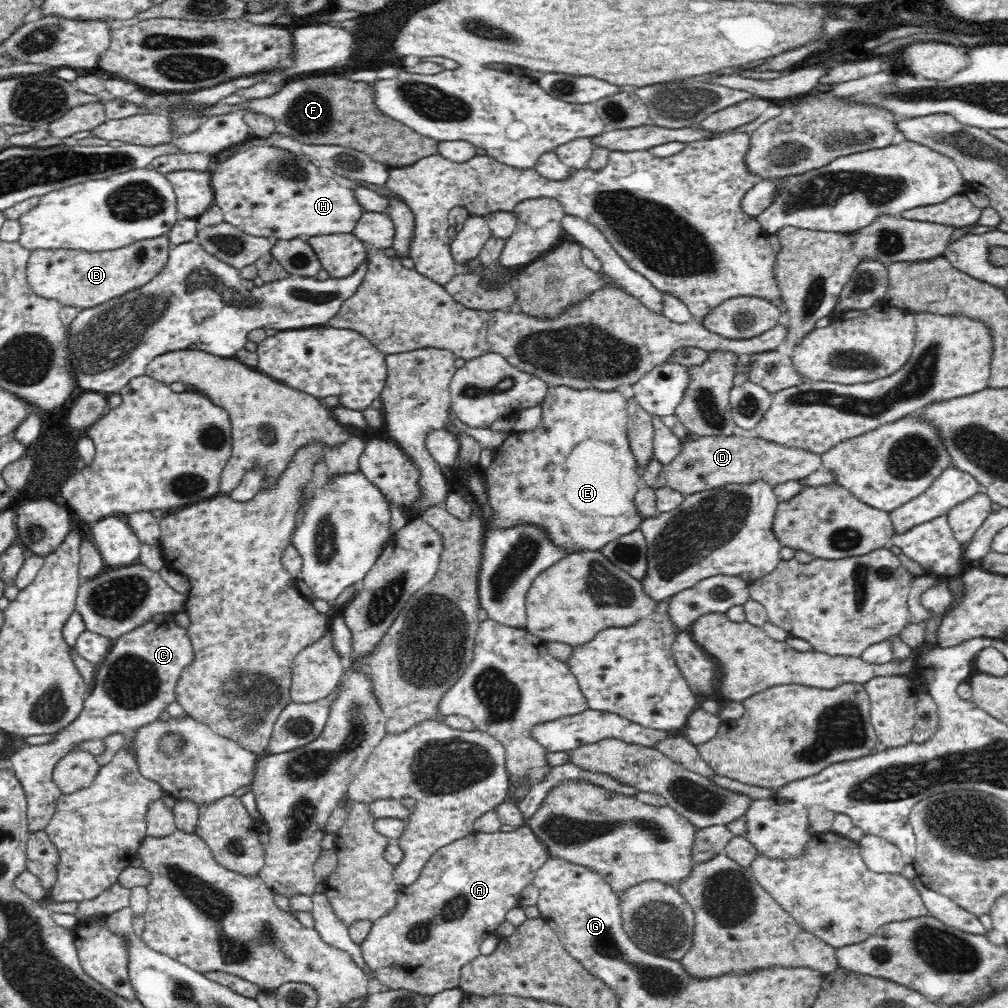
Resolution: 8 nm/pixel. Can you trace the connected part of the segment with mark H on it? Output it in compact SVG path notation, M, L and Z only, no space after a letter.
M256 143L236 149L224 162L213 163L210 174L214 203L224 213L224 221L254 236L307 240L313 236L353 233L366 212L361 208L352 188L340 186L340 182L334 180L331 173L311 164L303 154L296 156L276 145Z

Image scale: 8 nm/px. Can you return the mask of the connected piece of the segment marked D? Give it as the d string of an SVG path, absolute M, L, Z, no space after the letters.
M717 436L684 439L680 454L665 465L666 486L682 494L694 494L726 486L730 482L748 484L763 478L770 486L800 480L822 468L821 454L811 450L788 448L758 437Z

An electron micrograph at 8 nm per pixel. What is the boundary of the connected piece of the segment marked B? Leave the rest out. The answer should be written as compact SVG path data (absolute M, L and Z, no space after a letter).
M164 234L114 250L36 248L30 251L26 262L27 281L30 289L41 298L56 300L62 306L88 309L148 284L167 263L172 246L168 235Z

